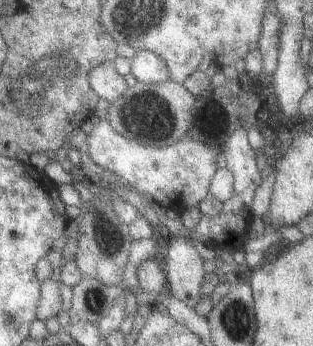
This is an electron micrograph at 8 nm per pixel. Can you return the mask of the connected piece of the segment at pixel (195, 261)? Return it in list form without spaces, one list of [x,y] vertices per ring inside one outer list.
[[[172,234],[163,235],[166,235],[166,239],[170,238],[164,256],[166,281],[171,288],[169,296],[175,296],[189,308],[194,308],[202,299],[205,261],[189,239]]]

